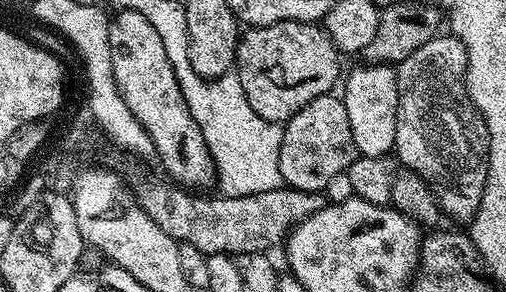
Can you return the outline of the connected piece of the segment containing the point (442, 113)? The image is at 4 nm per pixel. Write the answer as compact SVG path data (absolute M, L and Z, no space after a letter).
M435 36L426 41L423 46L416 48L416 52L412 52L412 56L408 56L405 60L397 63L398 71L398 124L396 128L396 140L394 141L393 153L396 155L397 161L401 163L405 169L416 172L420 177L426 179L430 187L434 189L434 194L438 197L438 204L443 215L446 214L450 218L455 218L458 222L469 224L474 221L478 215L478 209L482 203L484 196L484 188L486 187L486 173L488 172L488 164L490 163L490 137L488 136L488 128L486 121L482 119L482 113L474 106L474 101L470 99L470 93L466 91L466 49L464 44L458 38L453 36Z

